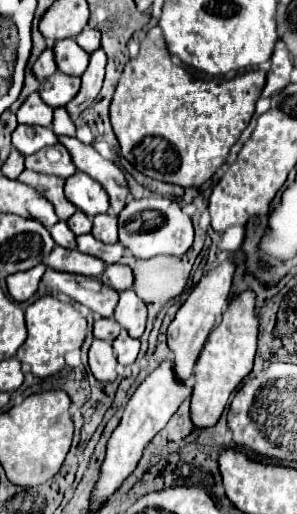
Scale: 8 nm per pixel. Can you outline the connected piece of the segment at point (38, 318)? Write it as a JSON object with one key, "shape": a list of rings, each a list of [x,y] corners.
{"shape":[[[45,295],[33,301],[25,309],[25,321],[27,321],[27,339],[19,347],[17,359],[29,365],[31,373],[41,379],[57,375],[65,367],[65,353],[79,349],[87,333],[87,321],[75,309],[75,305],[63,303],[53,295]]]}

